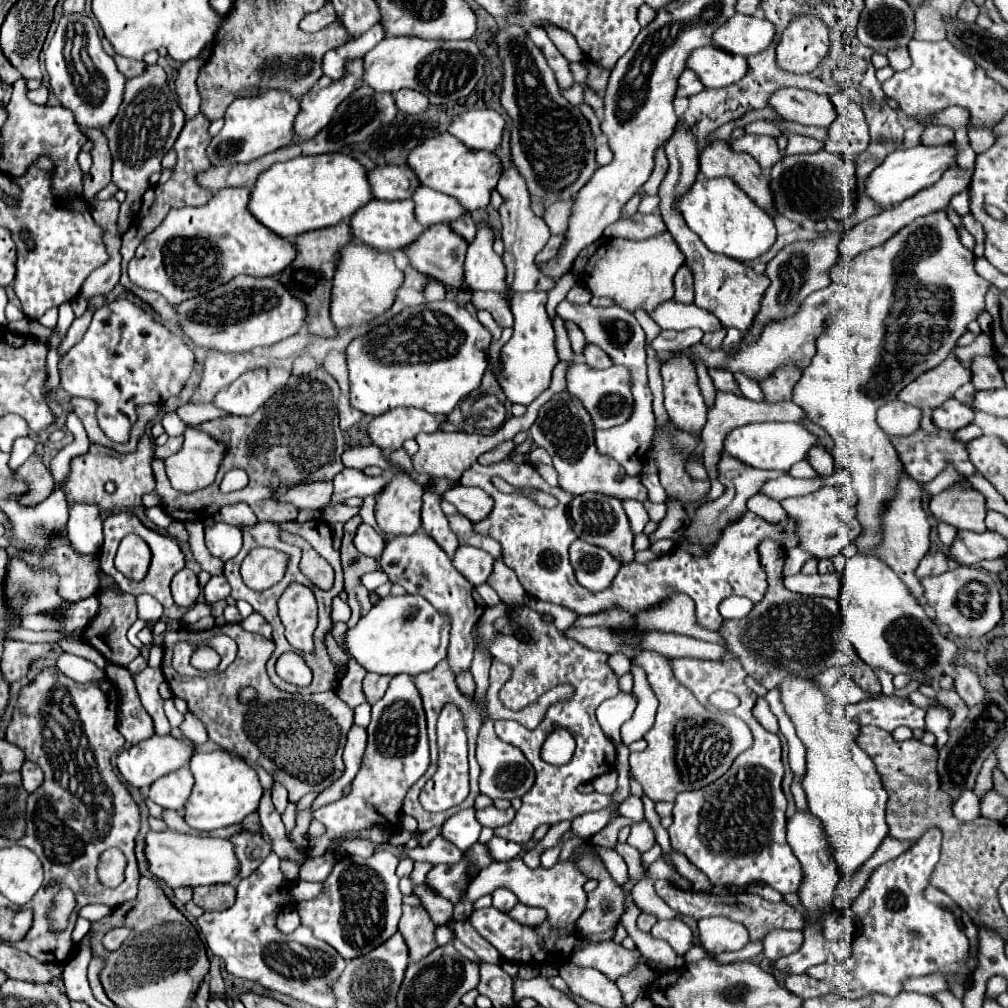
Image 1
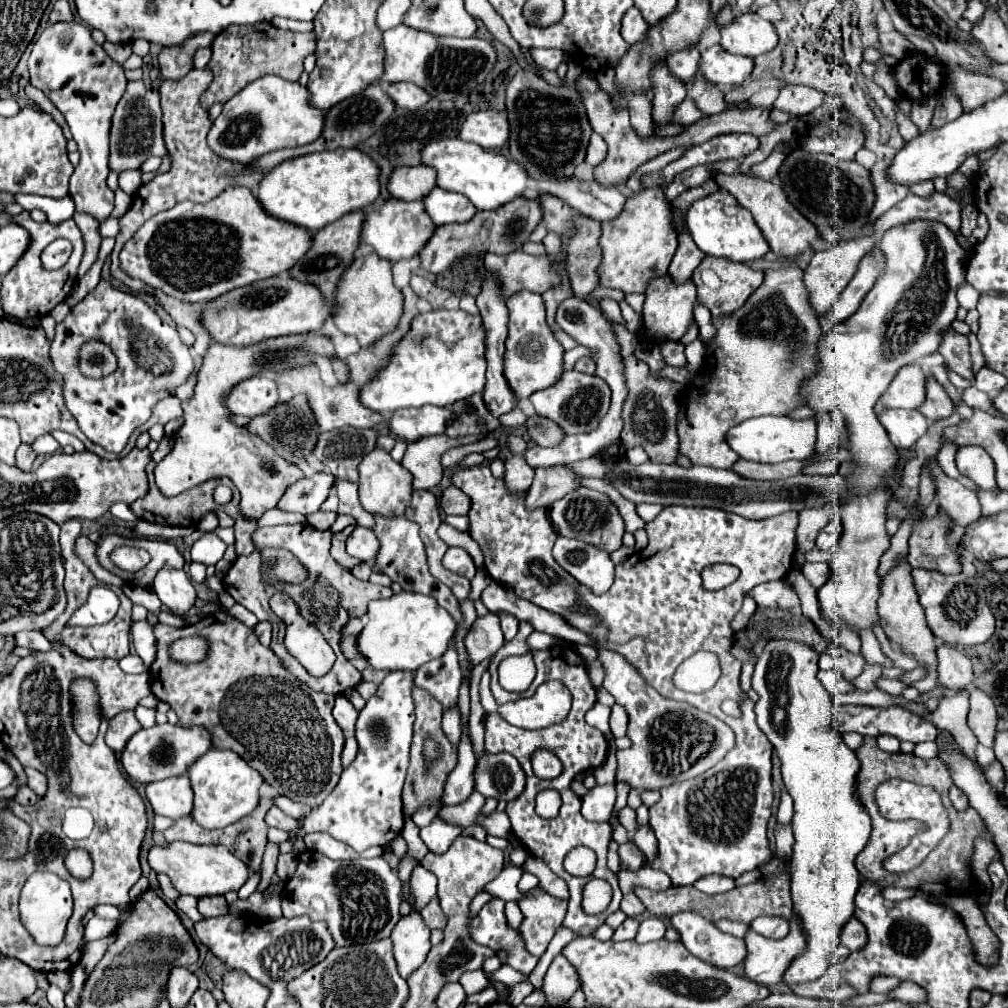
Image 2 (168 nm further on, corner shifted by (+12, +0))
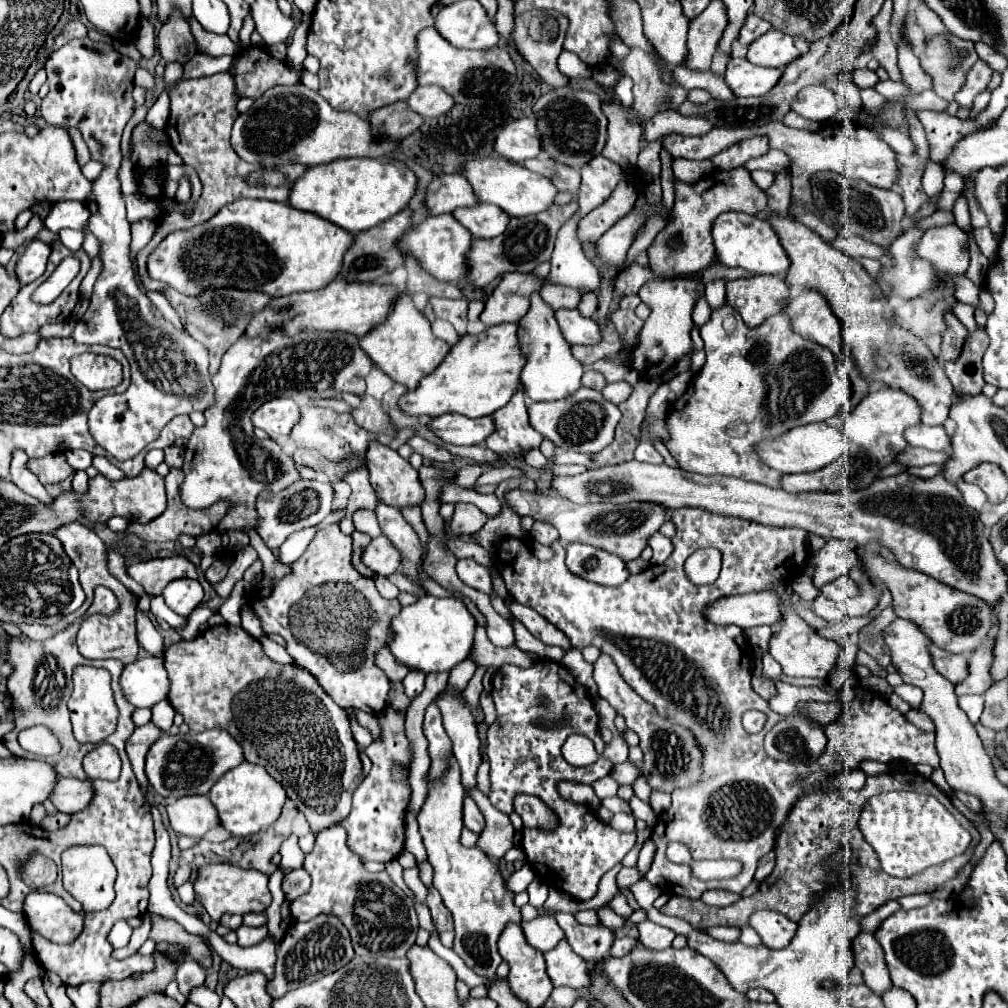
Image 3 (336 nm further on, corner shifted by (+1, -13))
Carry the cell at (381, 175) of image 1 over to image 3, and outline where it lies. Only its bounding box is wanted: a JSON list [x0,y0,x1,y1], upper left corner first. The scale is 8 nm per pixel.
[425,174,475,216]

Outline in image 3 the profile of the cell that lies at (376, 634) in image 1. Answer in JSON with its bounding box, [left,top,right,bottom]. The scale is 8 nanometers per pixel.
[387,594,475,674]

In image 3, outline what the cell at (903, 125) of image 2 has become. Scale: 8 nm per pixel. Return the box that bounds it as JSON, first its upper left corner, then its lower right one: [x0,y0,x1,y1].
[923,158,945,198]

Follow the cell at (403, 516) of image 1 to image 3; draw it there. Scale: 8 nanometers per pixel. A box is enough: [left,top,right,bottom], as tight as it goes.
[367,442,425,510]

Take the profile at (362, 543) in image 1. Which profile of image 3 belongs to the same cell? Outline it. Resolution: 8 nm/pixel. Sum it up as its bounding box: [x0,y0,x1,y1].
[361,536,401,576]

